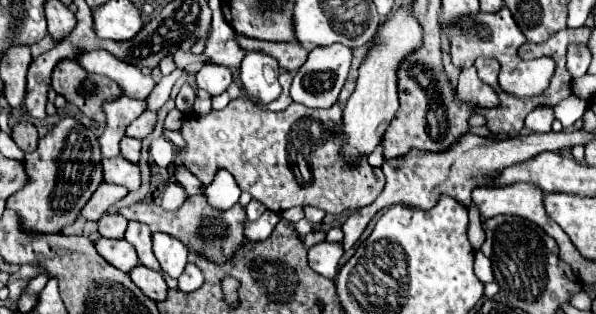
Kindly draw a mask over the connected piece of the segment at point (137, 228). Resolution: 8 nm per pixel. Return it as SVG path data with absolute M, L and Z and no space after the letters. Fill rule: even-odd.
M130 222L128 230L126 230L126 240L136 248L140 264L148 266L150 270L160 272L160 264L152 252L152 232L146 224L140 222Z

